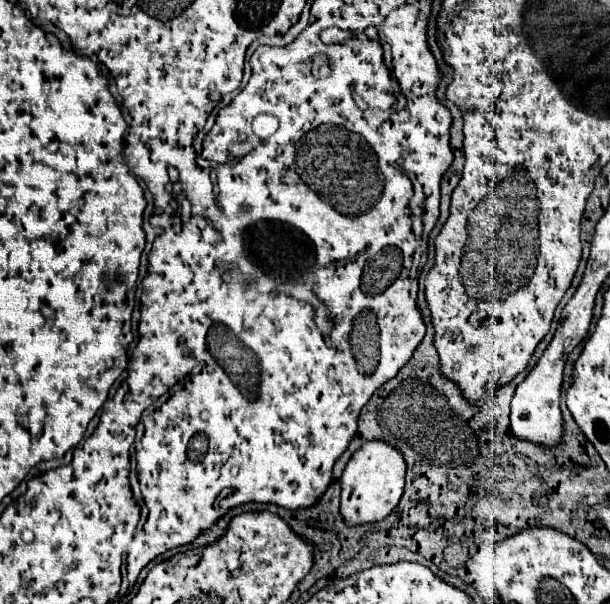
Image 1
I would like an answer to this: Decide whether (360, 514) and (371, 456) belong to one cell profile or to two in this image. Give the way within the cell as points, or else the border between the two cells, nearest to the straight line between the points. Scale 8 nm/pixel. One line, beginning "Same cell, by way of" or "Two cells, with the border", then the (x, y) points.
Same cell, by way of (372, 486)

